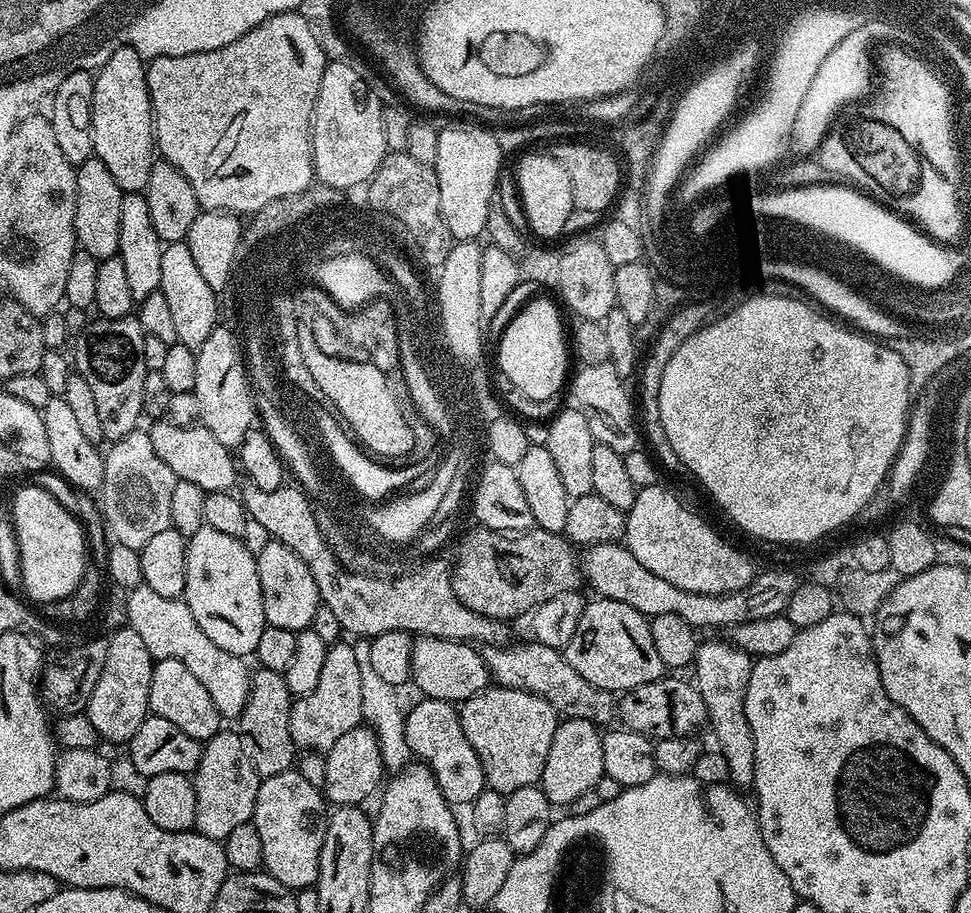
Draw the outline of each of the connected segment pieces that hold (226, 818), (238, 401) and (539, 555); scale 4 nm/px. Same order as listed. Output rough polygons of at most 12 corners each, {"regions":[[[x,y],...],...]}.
{"regions":[[[239,731],[203,741],[195,831],[223,842],[254,814],[262,777]],[[237,334],[196,352],[203,427],[239,449],[258,415]],[[477,527],[451,569],[454,594],[512,622],[577,591],[563,535]]]}

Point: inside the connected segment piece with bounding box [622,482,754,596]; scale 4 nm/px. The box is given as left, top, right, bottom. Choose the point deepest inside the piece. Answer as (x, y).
(671, 541)

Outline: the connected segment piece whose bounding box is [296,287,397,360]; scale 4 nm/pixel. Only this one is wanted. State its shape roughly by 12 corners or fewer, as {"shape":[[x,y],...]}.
{"shape":[[321,287],[302,292],[326,352],[364,360],[397,341],[394,307],[371,301],[356,313]]}

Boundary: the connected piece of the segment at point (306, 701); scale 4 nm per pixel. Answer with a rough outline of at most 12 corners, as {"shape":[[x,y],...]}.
{"shape":[[352,644],[328,645],[322,678],[293,699],[290,738],[327,754],[361,727]]}

